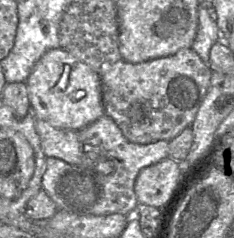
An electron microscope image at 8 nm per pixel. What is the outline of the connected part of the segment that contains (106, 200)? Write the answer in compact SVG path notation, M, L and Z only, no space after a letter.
M106 114L77 131L77 136L86 153L96 154L111 160L114 164L114 171L109 175L103 175L58 158L47 157L41 189L53 200L58 210L81 215L121 214L128 216L139 205L134 191L135 180L139 172L168 158L169 142L131 143L124 137L115 122Z

